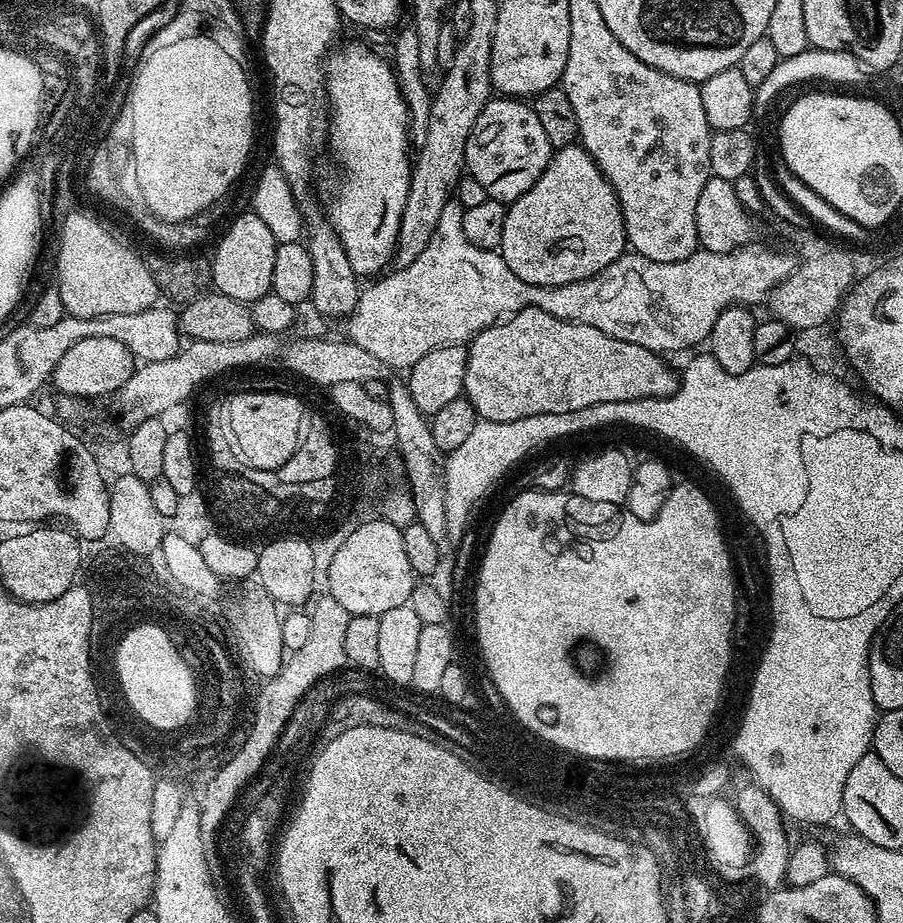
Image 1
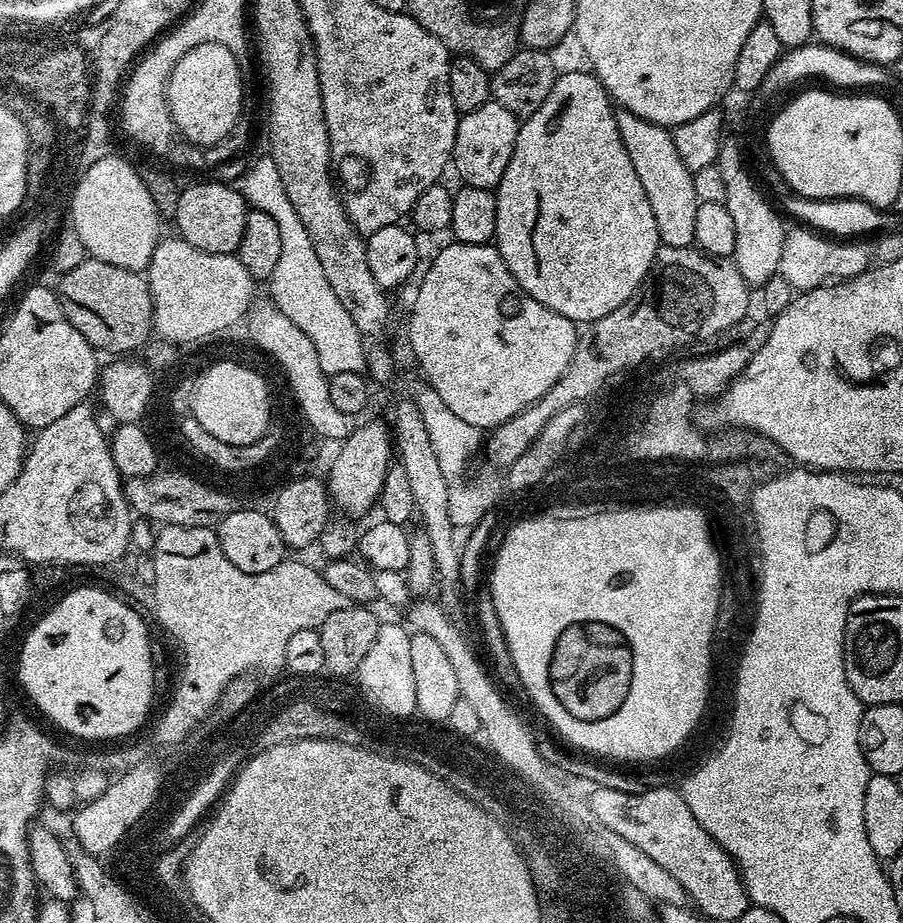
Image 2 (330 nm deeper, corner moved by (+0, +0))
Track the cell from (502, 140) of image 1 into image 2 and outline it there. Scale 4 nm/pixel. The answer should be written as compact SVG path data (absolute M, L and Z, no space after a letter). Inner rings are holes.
M489 102L478 106L478 110L463 113L458 122L458 134L454 138L452 164L454 172L464 179L469 188L495 189L502 174L506 174L506 166L510 166L510 158L514 154L514 142L520 133L521 121L506 106Z

